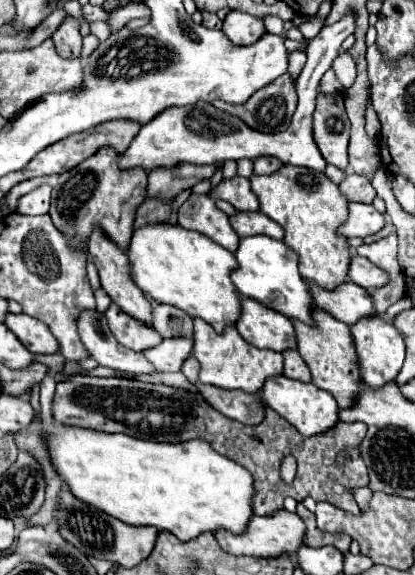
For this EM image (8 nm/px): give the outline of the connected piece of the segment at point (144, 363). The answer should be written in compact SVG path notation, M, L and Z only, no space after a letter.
M83 311L83 315L79 317L79 337L91 357L97 359L97 363L103 367L133 375L157 373L155 367L143 357L143 353L131 351L117 343L107 327L105 315L99 315L97 311Z

